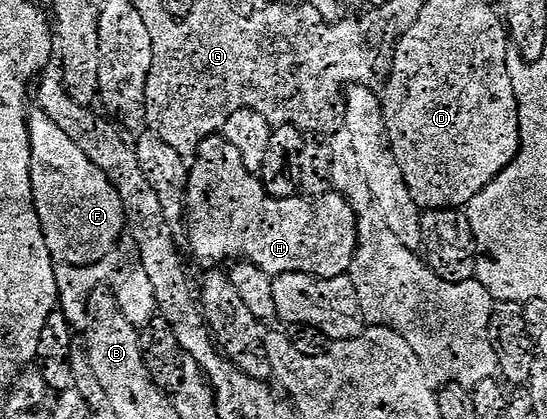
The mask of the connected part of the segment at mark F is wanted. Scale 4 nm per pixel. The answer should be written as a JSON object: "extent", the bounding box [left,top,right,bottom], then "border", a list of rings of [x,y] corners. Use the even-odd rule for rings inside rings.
{"extent":[29,121,126,267],"border":[[[33,121],[29,124],[31,189],[35,209],[41,207],[39,221],[45,219],[45,199],[41,199],[41,191],[53,191],[53,207],[57,207],[57,191],[61,191],[61,195],[77,195],[77,187],[81,187],[81,203],[77,203],[77,231],[73,231],[73,239],[53,239],[53,227],[45,223],[43,237],[47,241],[47,247],[53,247],[53,243],[73,243],[73,251],[77,251],[77,255],[61,255],[61,251],[53,247],[53,262],[58,264],[61,259],[69,259],[69,265],[73,267],[73,259],[103,261],[103,257],[113,251],[126,230],[123,201],[119,201],[115,185],[107,181],[107,173],[103,173],[99,165],[92,163],[87,153],[83,153],[79,145],[75,145],[75,141],[71,141],[71,137],[67,137],[67,133],[59,129],[59,125],[48,121],[40,122]],[[41,179],[45,179],[45,187],[41,187]]]}

